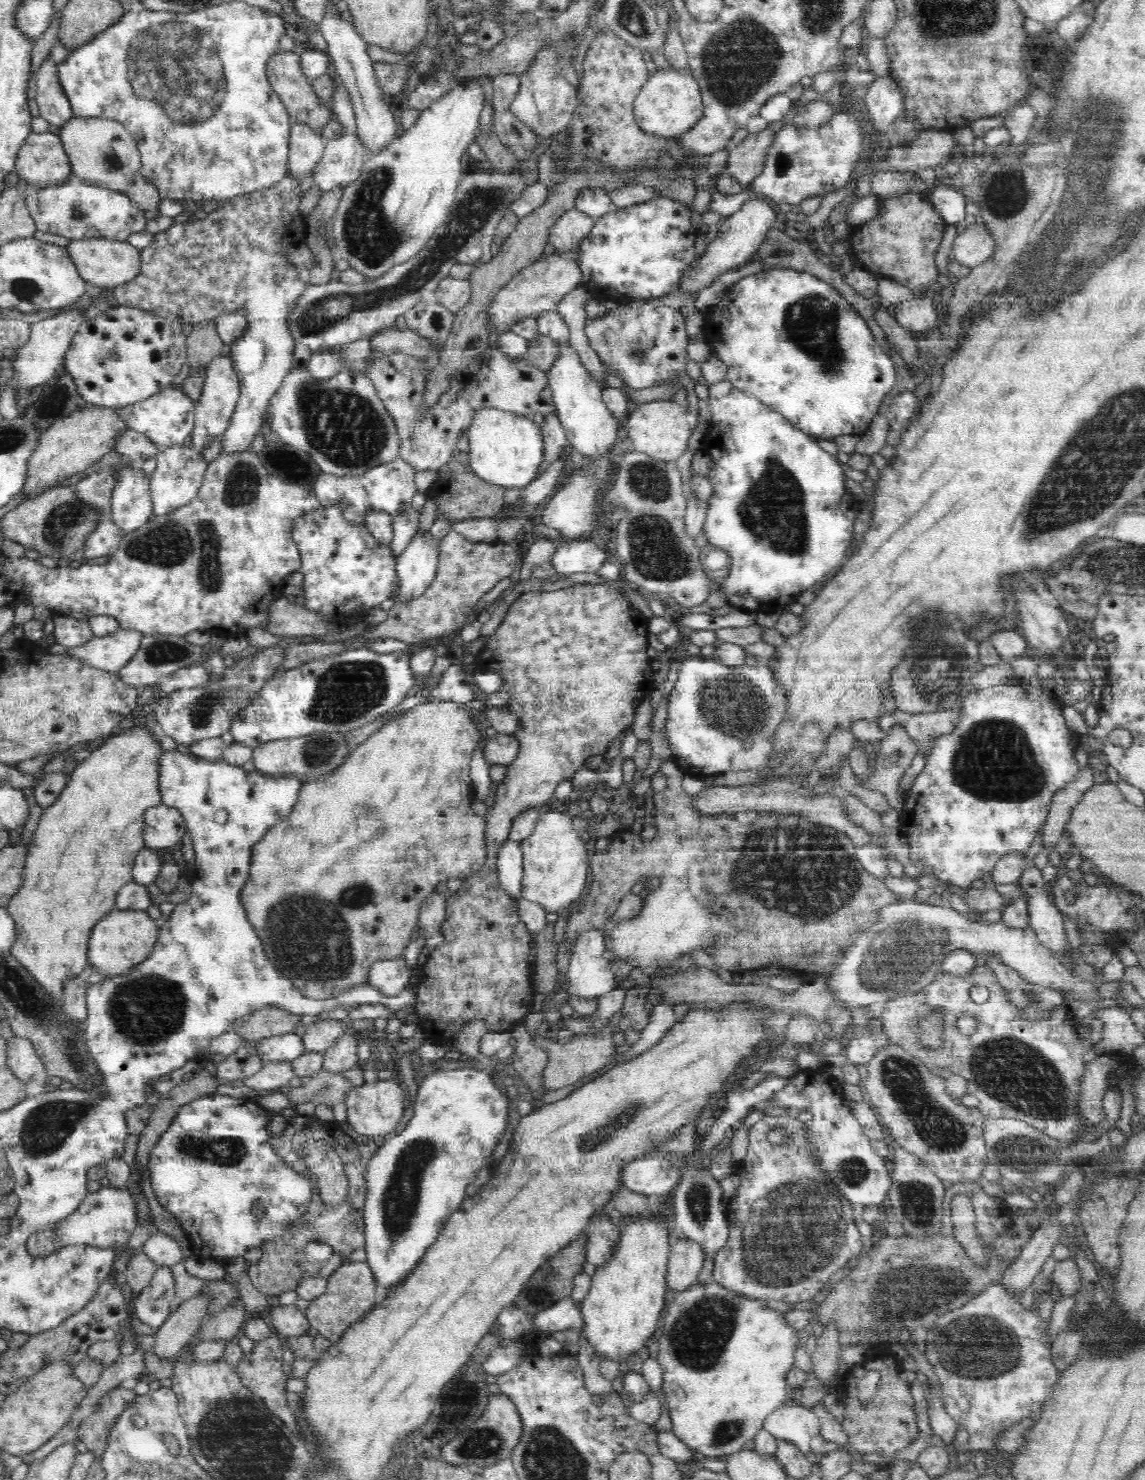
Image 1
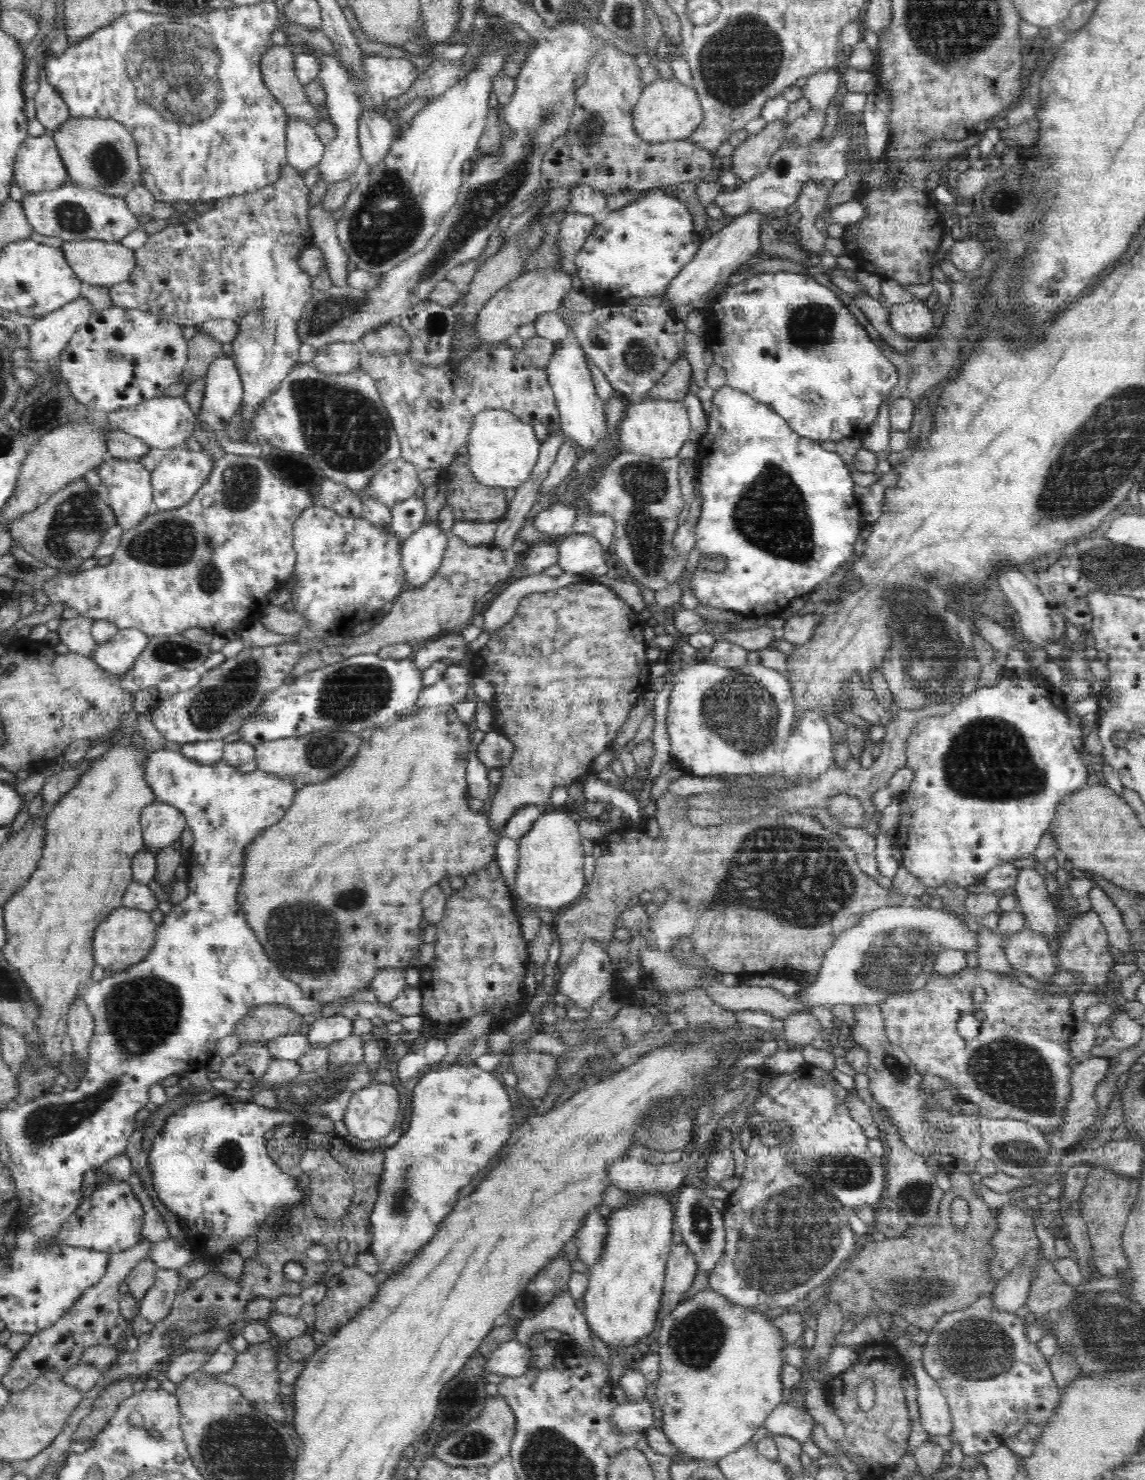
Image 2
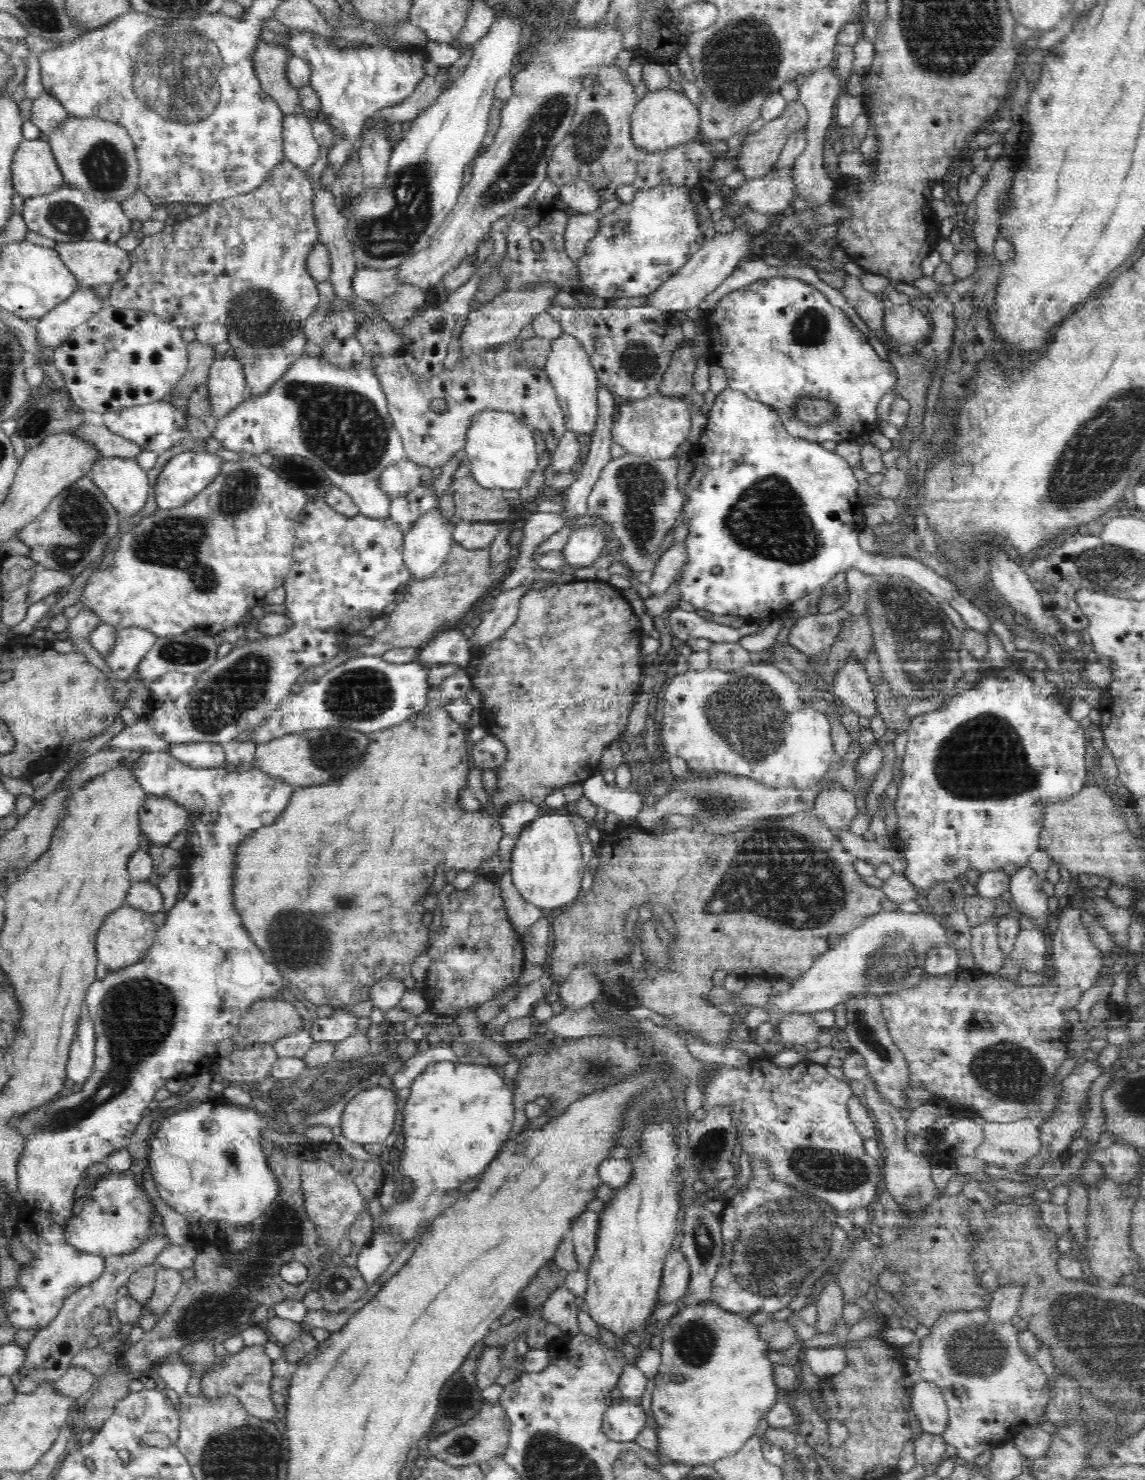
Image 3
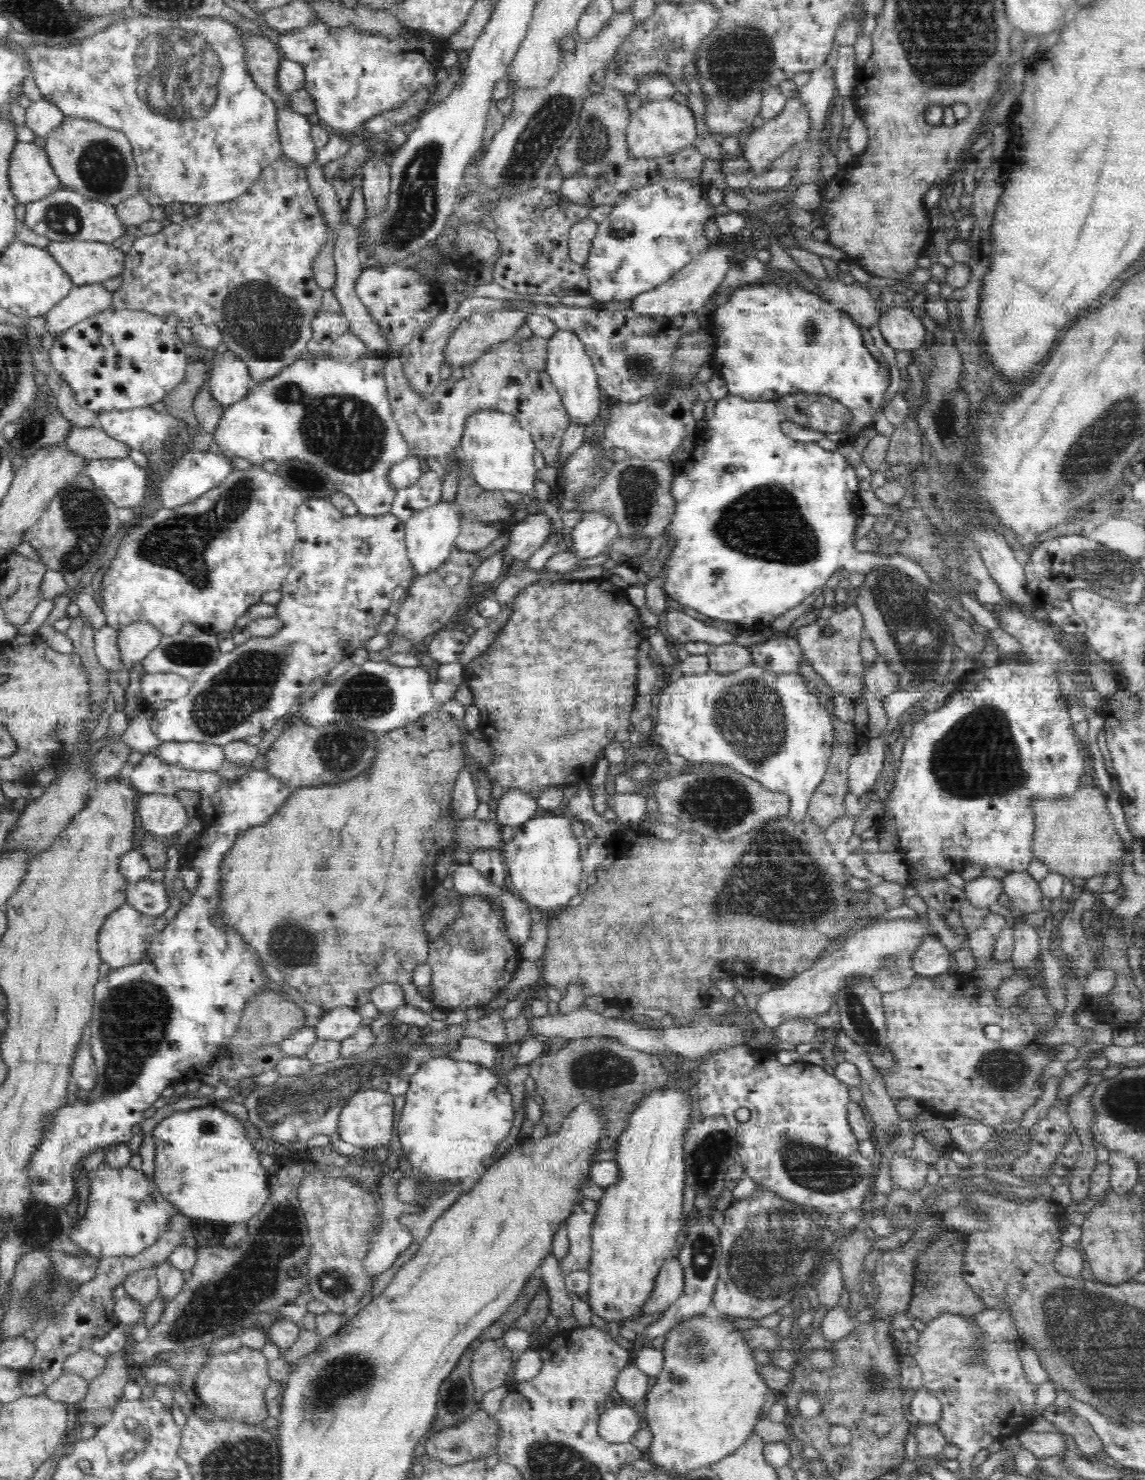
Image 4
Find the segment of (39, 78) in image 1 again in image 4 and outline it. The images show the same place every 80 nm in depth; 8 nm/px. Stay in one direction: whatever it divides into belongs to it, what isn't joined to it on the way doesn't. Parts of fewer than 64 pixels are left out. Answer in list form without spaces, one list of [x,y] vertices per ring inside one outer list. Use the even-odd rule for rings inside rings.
[[[44,98],[33,102],[25,111],[25,125],[35,136],[42,138],[47,137],[51,130],[58,128],[65,119],[64,113]]]

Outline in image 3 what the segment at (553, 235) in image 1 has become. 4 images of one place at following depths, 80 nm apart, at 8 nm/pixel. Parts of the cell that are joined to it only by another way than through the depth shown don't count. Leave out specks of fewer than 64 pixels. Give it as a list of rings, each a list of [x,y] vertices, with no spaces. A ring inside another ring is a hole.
[[[579,213],[568,218],[568,224],[565,228],[564,248],[573,261],[582,258],[588,242],[594,238],[598,228],[599,220],[594,218],[592,213]]]

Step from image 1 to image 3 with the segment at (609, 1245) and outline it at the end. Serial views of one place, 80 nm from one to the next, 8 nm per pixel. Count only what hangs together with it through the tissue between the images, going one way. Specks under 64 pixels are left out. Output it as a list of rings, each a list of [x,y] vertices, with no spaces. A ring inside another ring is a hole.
[[[586,1209],[571,1224],[568,1234],[572,1237],[576,1262],[580,1270],[586,1270],[596,1252],[599,1214]]]

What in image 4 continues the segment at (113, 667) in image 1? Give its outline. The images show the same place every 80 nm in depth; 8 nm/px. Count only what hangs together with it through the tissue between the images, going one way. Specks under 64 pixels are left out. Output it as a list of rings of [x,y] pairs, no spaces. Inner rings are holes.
[[[133,622],[119,630],[117,643],[124,663],[124,670],[117,673],[120,688],[128,688],[128,671],[133,664],[143,661],[154,648],[158,648],[162,638],[162,632],[148,623]]]

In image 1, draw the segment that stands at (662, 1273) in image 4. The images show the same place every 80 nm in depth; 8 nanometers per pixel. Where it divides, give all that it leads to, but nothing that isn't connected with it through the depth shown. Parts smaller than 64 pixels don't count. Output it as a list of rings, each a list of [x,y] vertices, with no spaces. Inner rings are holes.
[[[680,1235],[676,1242],[671,1242],[666,1277],[668,1290],[674,1290],[678,1293],[697,1283],[698,1274],[702,1270],[704,1261],[705,1254],[703,1246],[700,1246],[698,1242],[694,1242],[692,1239],[686,1238],[683,1235]]]

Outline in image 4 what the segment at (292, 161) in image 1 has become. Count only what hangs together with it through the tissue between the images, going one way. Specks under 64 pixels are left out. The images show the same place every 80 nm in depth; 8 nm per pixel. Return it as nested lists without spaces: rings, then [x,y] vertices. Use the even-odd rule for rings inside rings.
[[[291,107],[278,108],[276,126],[283,155],[304,166],[317,156],[308,116]]]

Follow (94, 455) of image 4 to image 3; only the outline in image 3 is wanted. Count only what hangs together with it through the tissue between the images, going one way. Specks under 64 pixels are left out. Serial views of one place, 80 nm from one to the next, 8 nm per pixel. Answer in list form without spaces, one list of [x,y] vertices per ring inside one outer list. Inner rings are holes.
[[[82,424],[76,428],[75,436],[95,446],[100,457],[134,459],[143,451],[141,446],[138,446],[135,442],[110,433],[108,428],[104,428],[104,426],[98,428],[98,426]]]

